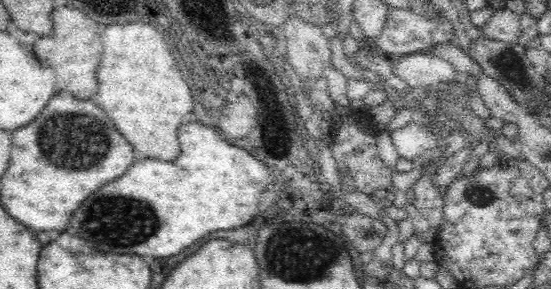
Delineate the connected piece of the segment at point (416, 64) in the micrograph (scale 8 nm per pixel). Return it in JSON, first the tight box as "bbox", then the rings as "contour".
{"bbox":[391,53,463,89],"contour":[[[430,53],[407,54],[392,64],[391,72],[415,89],[436,89],[440,82],[457,81],[463,77],[454,66]]]}

